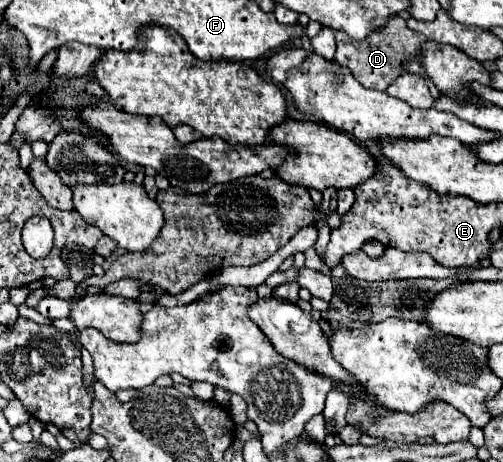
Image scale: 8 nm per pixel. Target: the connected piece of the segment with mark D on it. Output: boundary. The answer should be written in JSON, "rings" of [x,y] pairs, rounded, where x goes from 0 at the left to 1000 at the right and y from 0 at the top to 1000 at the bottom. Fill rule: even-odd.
{"rings":[[[775,35],[771,48],[759,56],[759,65],[744,65],[740,74],[732,74],[732,82],[724,87],[700,87],[692,74],[684,69],[668,69],[668,134],[676,143],[696,147],[700,165],[724,186],[724,190],[740,190],[740,195],[767,195],[775,177],[783,177],[795,160],[803,160],[799,139],[807,134],[807,126],[827,121],[835,113],[835,100],[843,91],[843,74],[823,69],[807,56],[807,43],[799,35]]]}

